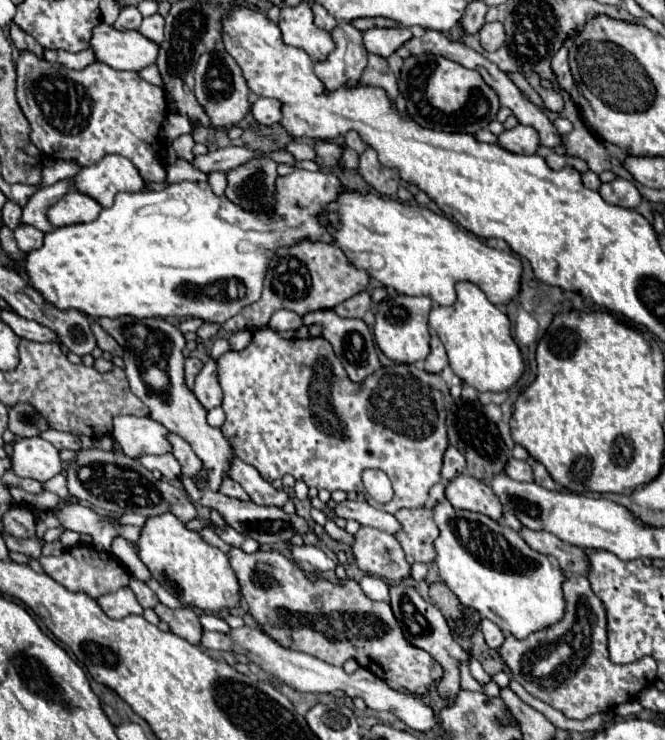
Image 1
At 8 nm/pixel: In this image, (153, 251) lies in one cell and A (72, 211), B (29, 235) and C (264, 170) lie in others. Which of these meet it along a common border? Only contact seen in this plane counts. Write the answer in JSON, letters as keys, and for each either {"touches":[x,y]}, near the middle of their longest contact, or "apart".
{"A":{"touches":[80,222]},"B":{"touches":[38,247]},"C":{"touches":[256,211]}}

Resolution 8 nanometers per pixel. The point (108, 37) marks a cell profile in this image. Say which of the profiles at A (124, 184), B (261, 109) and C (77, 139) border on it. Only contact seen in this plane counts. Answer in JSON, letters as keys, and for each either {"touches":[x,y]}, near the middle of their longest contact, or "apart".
{"A":"apart","B":"apart","C":{"touches":[115,69]}}

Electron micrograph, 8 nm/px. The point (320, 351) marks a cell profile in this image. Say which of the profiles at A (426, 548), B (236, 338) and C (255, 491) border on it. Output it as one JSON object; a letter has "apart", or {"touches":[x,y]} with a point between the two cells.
{"A":{"touches":[409,508]},"B":{"touches":[245,346]},"C":{"touches":[253,467]}}

